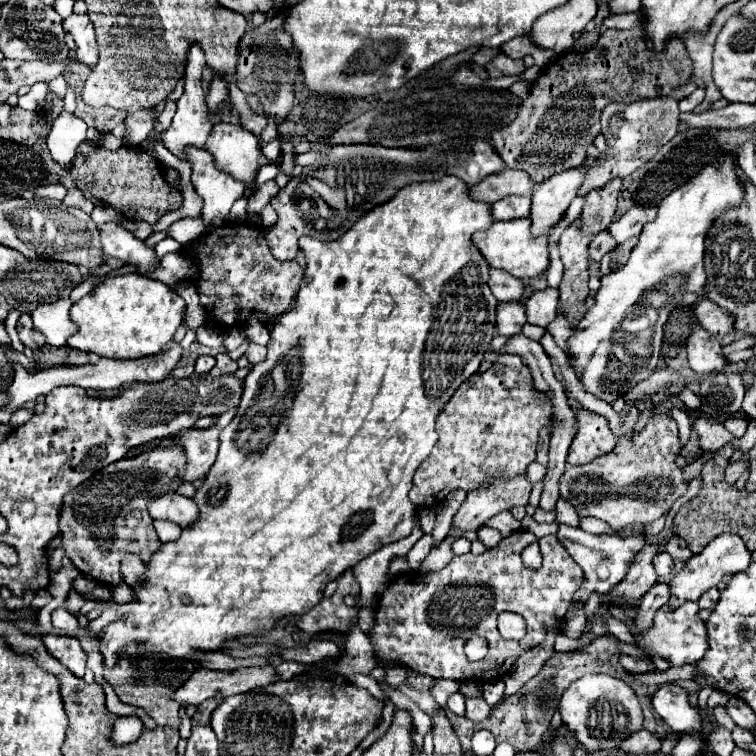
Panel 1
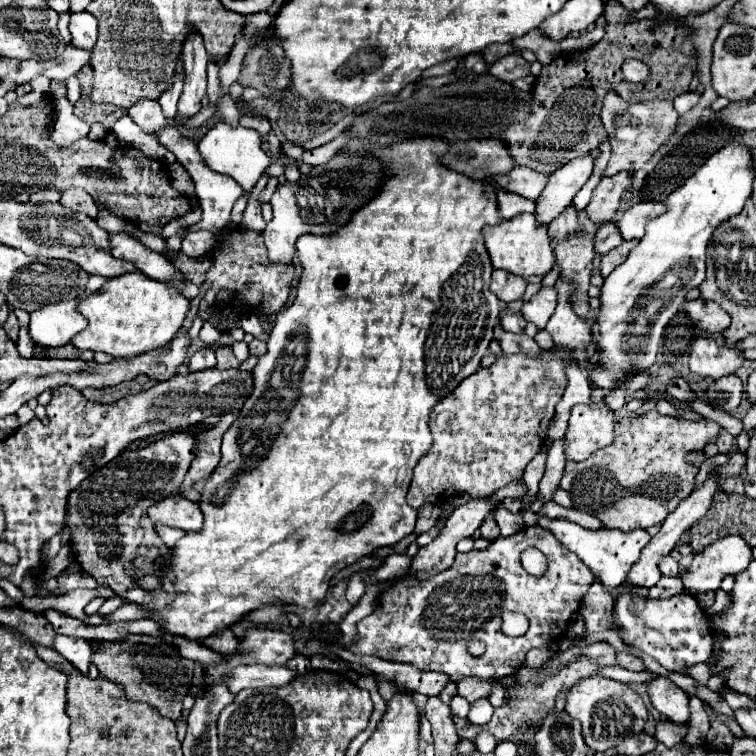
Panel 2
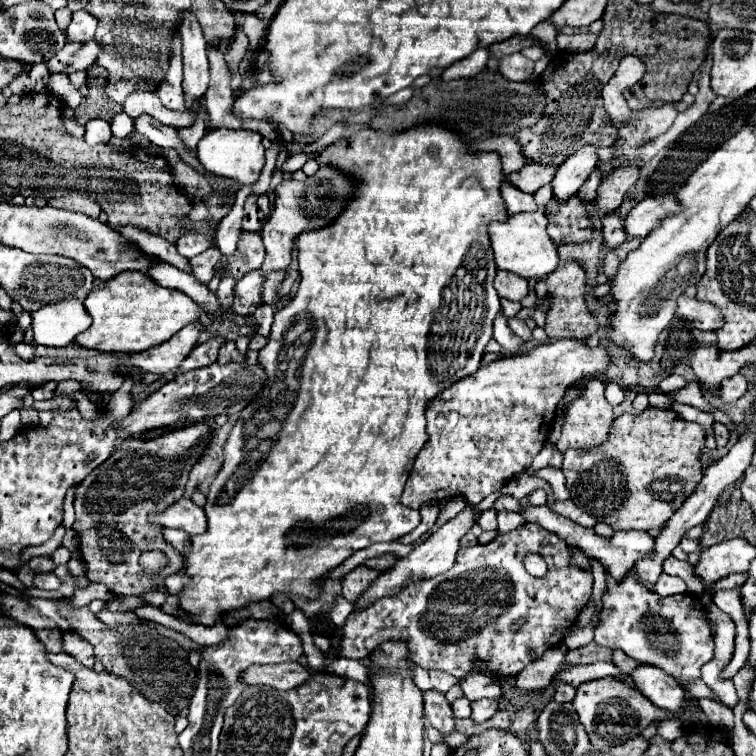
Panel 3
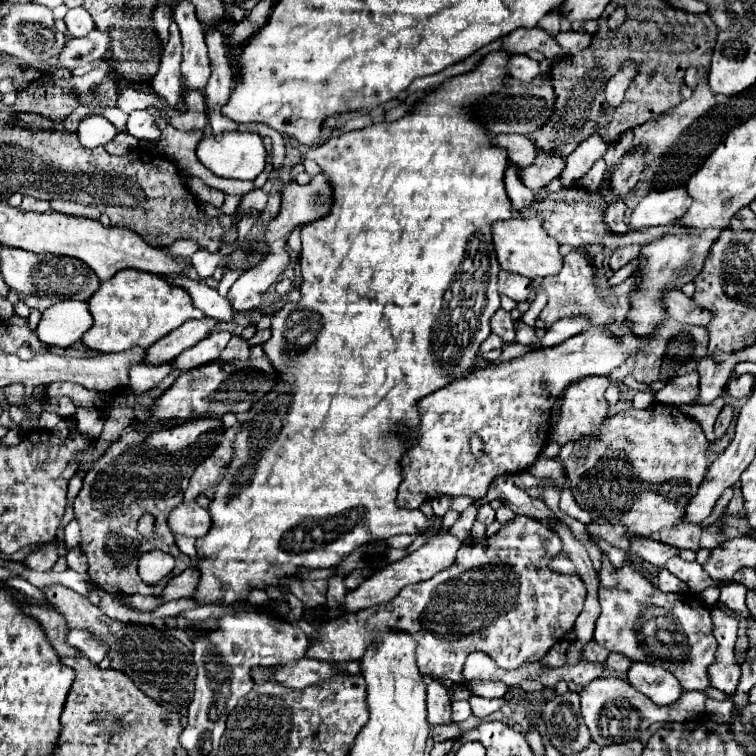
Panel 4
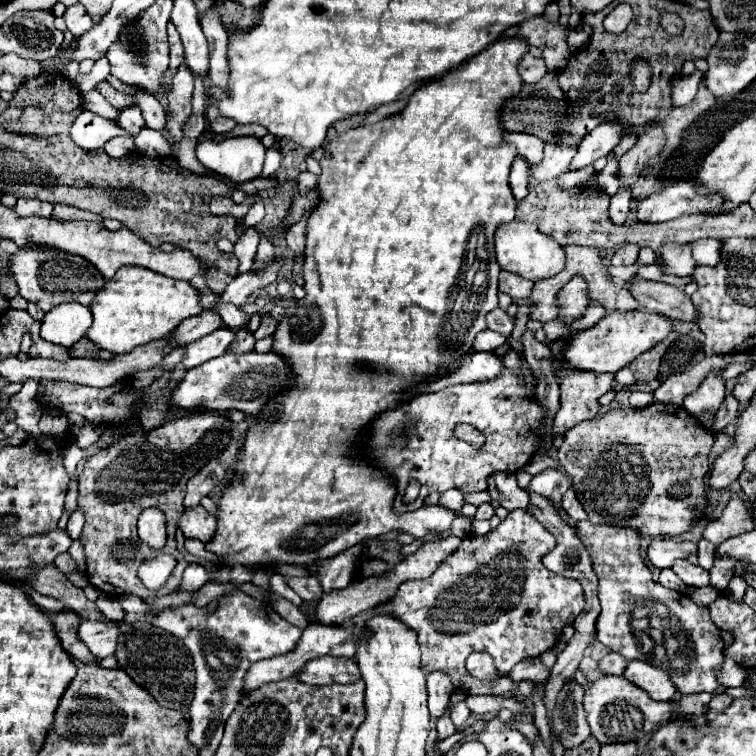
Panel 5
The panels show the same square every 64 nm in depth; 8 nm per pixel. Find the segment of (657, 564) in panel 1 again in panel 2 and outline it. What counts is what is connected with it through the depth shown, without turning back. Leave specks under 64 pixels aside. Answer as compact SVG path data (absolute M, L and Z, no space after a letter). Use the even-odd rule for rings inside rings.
M664 556L664 560L660 560L658 568L664 576L680 576L682 574L682 570L678 568L678 562L672 556Z

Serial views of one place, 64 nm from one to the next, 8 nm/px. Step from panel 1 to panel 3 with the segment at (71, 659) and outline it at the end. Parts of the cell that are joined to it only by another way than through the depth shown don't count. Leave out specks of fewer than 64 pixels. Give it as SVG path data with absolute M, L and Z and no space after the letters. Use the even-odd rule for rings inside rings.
M70 632L70 634L64 634L62 636L62 650L70 656L74 656L80 664L92 668L96 658L94 658L94 648L76 632Z

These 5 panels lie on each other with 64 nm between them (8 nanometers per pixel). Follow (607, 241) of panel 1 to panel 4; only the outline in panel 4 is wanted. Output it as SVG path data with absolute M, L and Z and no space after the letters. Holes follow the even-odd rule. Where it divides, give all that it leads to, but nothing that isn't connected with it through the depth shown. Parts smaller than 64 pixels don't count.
M622 200L614 202L612 206L608 206L608 210L604 214L604 222L606 222L606 226L608 226L608 230L612 234L620 236L620 234L626 234L630 230L628 224L624 222L624 210L626 210L626 204Z

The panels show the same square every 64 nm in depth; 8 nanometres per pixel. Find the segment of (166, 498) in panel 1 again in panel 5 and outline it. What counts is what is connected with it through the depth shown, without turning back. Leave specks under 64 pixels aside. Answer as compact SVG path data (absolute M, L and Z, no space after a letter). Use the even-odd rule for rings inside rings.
M200 504L198 508L184 508L180 520L176 522L176 528L182 530L184 538L196 538L200 542L206 542L216 532L216 516L206 512Z

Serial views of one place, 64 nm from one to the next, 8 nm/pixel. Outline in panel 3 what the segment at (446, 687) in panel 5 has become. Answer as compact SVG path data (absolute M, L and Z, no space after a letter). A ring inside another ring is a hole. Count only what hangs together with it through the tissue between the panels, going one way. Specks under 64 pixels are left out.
M434 690L424 694L424 716L428 724L432 724L442 734L454 732L454 714L444 694L434 692Z

